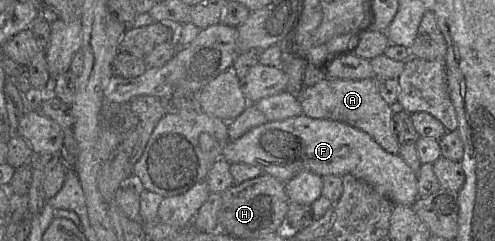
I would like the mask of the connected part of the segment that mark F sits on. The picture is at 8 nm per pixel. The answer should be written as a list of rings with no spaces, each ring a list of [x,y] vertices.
[[[301,114],[279,121],[268,121],[246,132],[240,138],[228,141],[222,158],[233,163],[256,166],[263,173],[270,174],[286,184],[301,172],[312,172],[320,176],[352,175],[371,185],[378,193],[393,201],[396,205],[411,206],[418,198],[417,174],[399,154],[385,151],[369,134],[340,121],[317,119]]]

